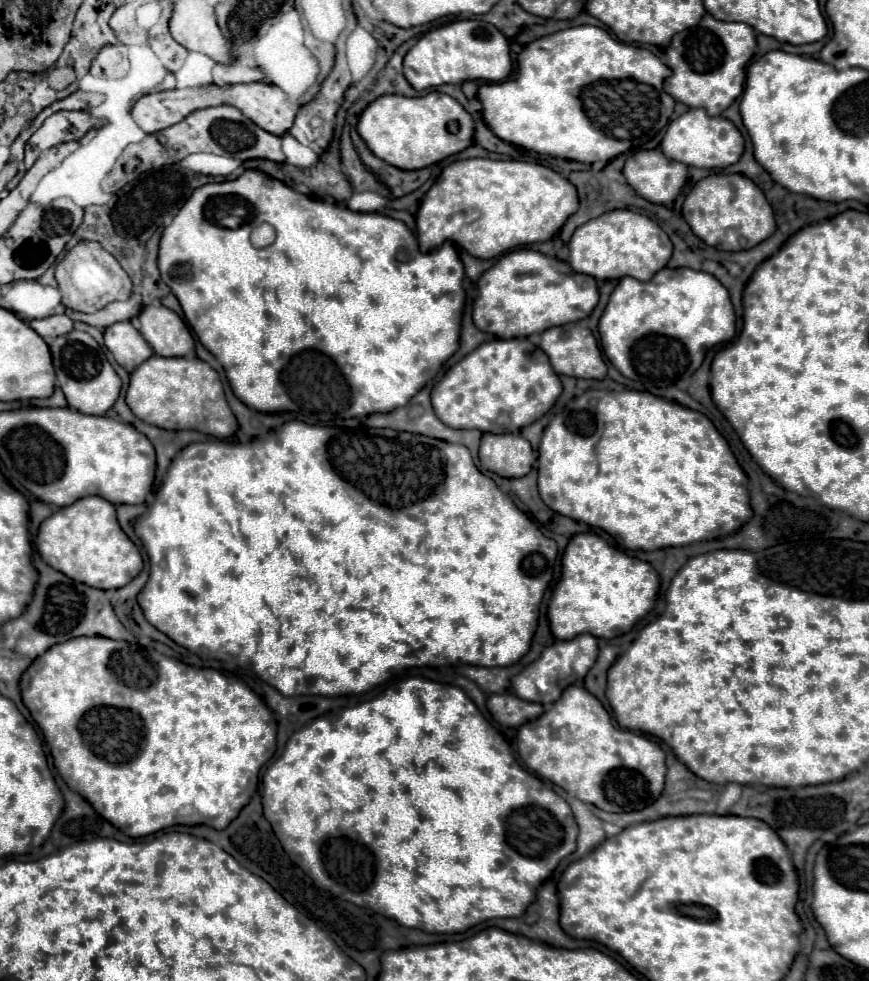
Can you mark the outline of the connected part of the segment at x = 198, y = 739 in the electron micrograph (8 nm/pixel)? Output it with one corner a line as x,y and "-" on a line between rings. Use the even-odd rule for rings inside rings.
82,636
82,638
66,640
62,644
54,644
48,652
38,656
30,664
30,668
22,674
20,688
22,688
22,700
28,706
36,724
40,726
46,744
50,748
50,754
54,758
54,766
68,784
68,788
84,796
102,818
106,818
110,824
114,824
118,830
122,830
126,836
132,838
142,838
178,824
186,824
186,826
204,824
216,830
224,830
250,802
258,786
260,768
276,752
276,718
272,710
244,682
236,680
234,676
226,676
214,668
188,666
184,662
158,654
140,644
116,642
102,636
90,636
90,638

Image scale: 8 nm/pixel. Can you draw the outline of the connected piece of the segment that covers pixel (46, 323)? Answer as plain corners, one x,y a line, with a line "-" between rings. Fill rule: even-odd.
48,316
42,320
32,320
30,326
42,336
42,338
56,338
56,336
64,336
68,332
74,330
74,322
68,316

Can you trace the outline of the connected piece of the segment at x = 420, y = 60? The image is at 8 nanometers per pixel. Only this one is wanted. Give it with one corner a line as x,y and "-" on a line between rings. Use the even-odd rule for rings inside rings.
454,20
426,32
404,56
404,78
418,92
442,84
462,84
466,80
502,82
512,74
512,58
506,36
482,20

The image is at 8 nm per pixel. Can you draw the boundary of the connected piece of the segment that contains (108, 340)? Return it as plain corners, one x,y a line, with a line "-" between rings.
116,322
104,330
104,346
112,352
114,360
128,372
136,370
154,352
132,322

